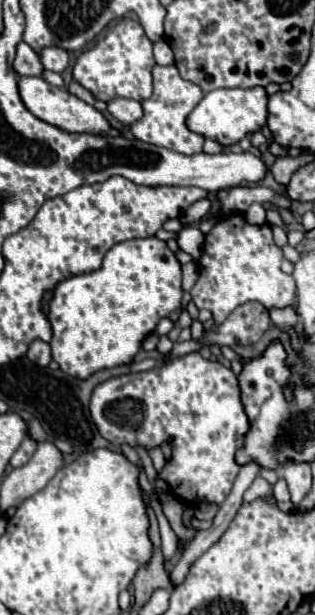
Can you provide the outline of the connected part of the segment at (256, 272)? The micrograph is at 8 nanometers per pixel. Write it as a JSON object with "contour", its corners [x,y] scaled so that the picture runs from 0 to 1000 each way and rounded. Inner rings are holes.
{"contour":[[[746,348],[708,354],[683,364],[683,371],[651,384],[651,403],[632,420],[632,455],[606,468],[606,481],[619,498],[657,501],[676,511],[683,530],[708,527],[708,520],[778,491],[822,491],[841,501],[905,501],[943,494],[943,465],[924,446],[892,442],[898,410],[867,393],[860,371],[797,367],[778,351]]]}

